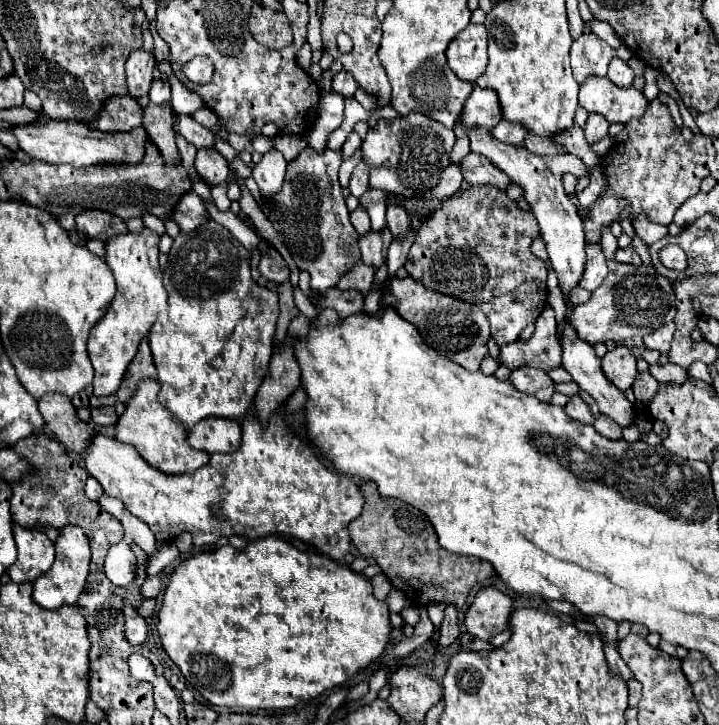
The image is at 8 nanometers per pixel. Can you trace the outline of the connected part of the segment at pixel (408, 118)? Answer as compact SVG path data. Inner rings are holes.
M409 113L395 119L379 119L379 123L369 129L363 141L363 161L371 167L371 189L381 189L385 193L403 197L413 197L433 189L439 183L441 171L449 165L453 145L453 129L439 125L421 113Z

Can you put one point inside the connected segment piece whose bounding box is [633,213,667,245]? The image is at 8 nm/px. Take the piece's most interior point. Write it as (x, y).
(650, 232)

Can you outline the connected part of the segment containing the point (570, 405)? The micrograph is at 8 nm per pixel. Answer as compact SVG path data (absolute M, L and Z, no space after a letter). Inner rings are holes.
M555 393L555 395L551 397L551 403L563 407L563 411L565 411L571 419L575 419L575 421L581 421L581 423L585 423L585 425L593 425L593 423L595 423L595 417L593 417L589 405L587 405L581 397L577 397L577 395L569 397L569 395L563 395L563 393Z

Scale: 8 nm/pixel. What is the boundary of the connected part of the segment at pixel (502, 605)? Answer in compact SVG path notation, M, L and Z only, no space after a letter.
M493 587L479 589L473 605L465 615L465 629L483 641L493 639L497 633L505 631L513 611L511 605L513 601L505 593Z

